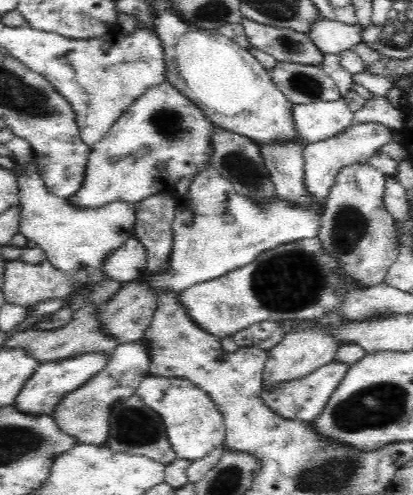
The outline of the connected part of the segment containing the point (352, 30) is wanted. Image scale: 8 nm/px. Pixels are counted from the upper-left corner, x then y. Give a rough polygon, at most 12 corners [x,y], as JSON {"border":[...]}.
{"border":[[326,21],[309,38],[322,53],[364,44],[365,27]]}

